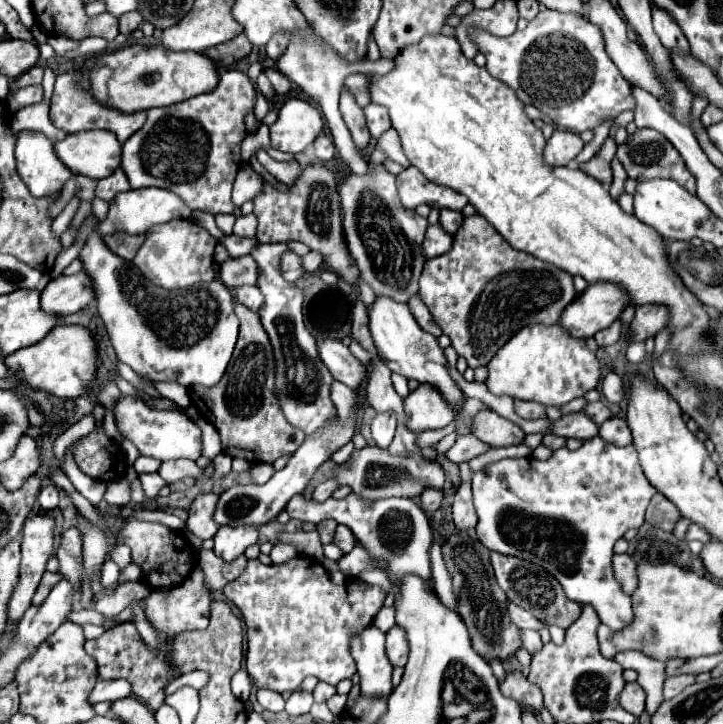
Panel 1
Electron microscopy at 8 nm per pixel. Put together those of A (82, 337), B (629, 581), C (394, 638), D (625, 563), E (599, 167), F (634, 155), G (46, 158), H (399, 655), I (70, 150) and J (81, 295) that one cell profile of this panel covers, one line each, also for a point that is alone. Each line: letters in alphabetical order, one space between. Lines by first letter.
A
B D
C H
E
F
G
I
J

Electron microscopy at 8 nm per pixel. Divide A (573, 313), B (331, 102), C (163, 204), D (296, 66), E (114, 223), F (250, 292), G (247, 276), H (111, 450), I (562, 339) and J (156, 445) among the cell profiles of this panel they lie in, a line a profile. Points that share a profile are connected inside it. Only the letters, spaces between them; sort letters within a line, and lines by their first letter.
A
B D
C E
F
G
H
I
J

